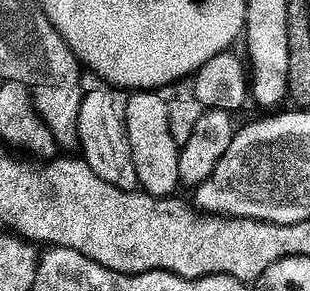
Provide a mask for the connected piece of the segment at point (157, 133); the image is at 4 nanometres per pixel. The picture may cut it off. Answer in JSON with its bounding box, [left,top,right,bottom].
[126,91,181,198]

